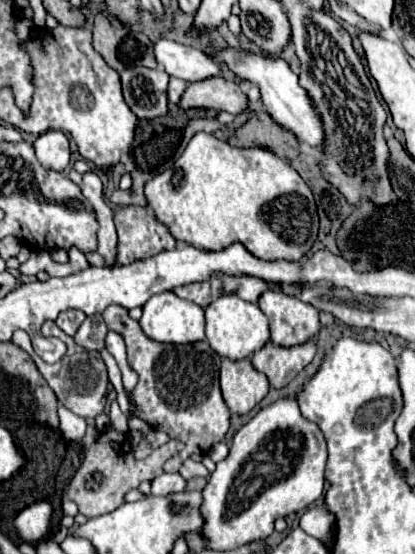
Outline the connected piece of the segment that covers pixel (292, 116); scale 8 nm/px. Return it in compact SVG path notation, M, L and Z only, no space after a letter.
M235 49L219 51L217 59L223 59L233 69L233 73L237 73L241 79L249 81L251 85L259 87L261 99L263 99L269 115L279 125L293 131L301 143L307 143L313 149L321 151L319 147L321 147L321 143L325 139L321 117L317 115L317 111L313 107L313 101L309 99L307 91L299 85L299 77L297 77L297 73L291 71L287 61L283 61L281 57L273 59L273 57L265 57L265 55L253 55L253 53L245 53L245 51L235 51Z

